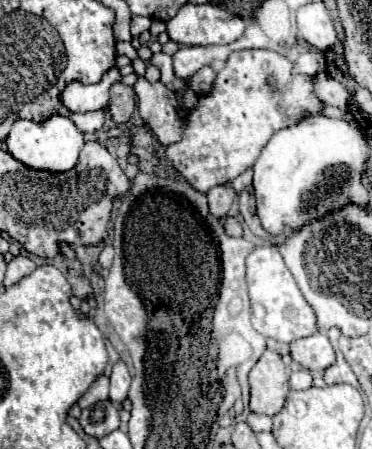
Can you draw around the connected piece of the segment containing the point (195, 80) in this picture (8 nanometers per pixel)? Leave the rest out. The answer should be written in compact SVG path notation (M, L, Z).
M204 67L204 69L200 69L200 71L190 79L188 85L202 97L202 95L206 95L206 93L212 91L214 81L216 81L216 71L214 71L212 67Z

